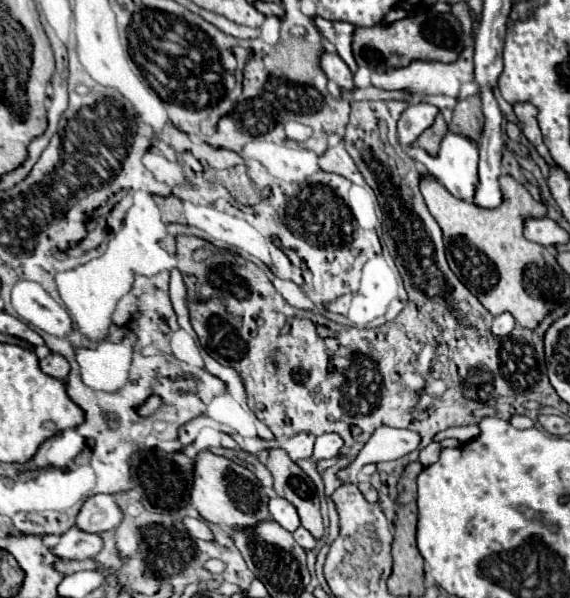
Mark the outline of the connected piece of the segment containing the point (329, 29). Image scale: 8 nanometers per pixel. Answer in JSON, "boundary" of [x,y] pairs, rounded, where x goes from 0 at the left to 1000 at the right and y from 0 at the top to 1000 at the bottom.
{"boundary":[[[553,28],[553,38],[556,38],[560,52],[567,55],[567,62],[588,75],[595,95],[623,122],[626,119],[626,105],[623,105],[619,85],[616,85],[616,69],[619,69],[623,42],[602,38],[602,35],[577,35],[577,32],[563,32],[563,28]]]}

